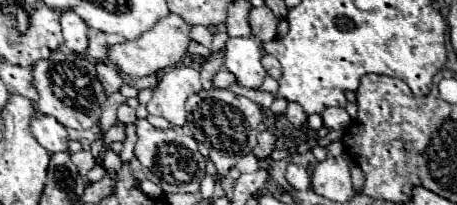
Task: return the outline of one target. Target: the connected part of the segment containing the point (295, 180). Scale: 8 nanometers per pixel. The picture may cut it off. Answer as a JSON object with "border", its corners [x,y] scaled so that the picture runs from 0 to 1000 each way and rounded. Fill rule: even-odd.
{"border":[[[632,795],[624,873],[632,883],[632,902],[641,922],[672,922],[676,912],[676,844],[667,815],[659,815],[650,795]]]}

